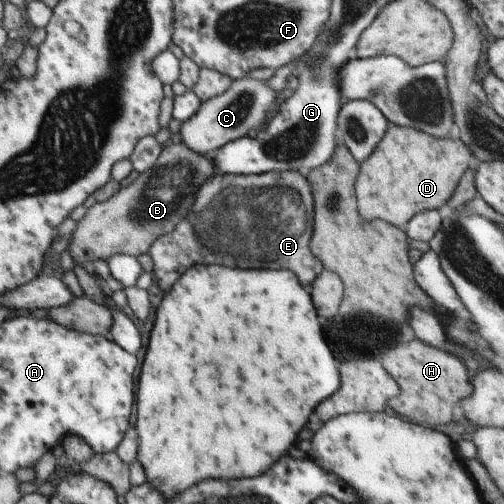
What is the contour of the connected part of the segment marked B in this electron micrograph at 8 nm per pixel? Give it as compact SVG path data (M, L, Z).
M182 140L163 144L152 168L112 198L95 203L77 222L72 241L67 245L75 264L106 261L114 255L148 256L156 240L175 230L196 208L198 190L206 179L216 174L209 156L192 152Z

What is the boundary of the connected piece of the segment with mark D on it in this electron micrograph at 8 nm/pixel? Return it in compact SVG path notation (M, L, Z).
M389 123L386 134L376 145L370 158L363 160L360 164L359 175L355 182L357 209L360 216L367 221L380 219L404 230L415 214L438 209L450 200L458 186L460 177L467 171L473 158L475 157L470 147L456 137L437 137L416 130L414 127Z

